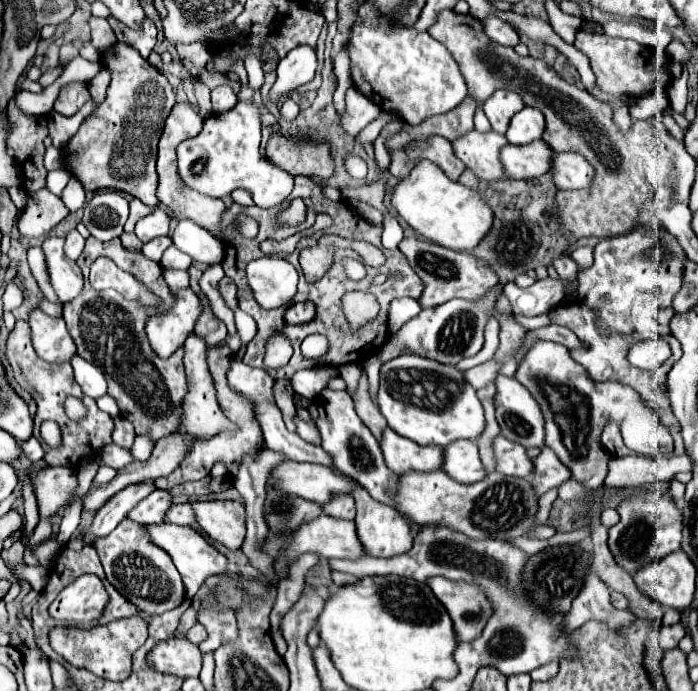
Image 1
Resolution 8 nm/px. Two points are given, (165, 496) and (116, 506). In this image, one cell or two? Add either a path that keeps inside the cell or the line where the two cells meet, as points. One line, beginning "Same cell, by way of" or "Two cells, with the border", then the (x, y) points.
Two cells, with the border (127, 517), (130, 510), (133, 510), (144, 498), (147, 498), (157, 489)

